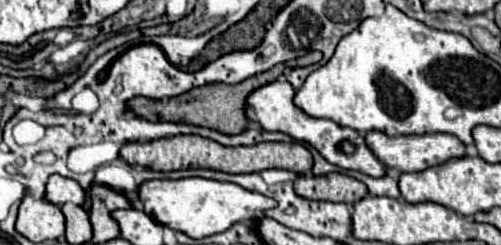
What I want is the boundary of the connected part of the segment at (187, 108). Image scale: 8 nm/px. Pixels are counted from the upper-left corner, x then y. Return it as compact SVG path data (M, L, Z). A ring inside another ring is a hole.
M277 65L265 73L259 73L257 77L249 77L249 81L237 83L237 85L225 85L225 83L209 83L197 89L191 89L185 95L173 97L169 101L157 101L157 99L147 99L147 97L137 97L129 101L129 107L143 119L149 121L173 121L173 123L191 123L191 125L201 125L215 129L225 135L237 135L247 129L247 115L245 115L245 99L251 91L275 81L279 75L283 75L285 65Z

